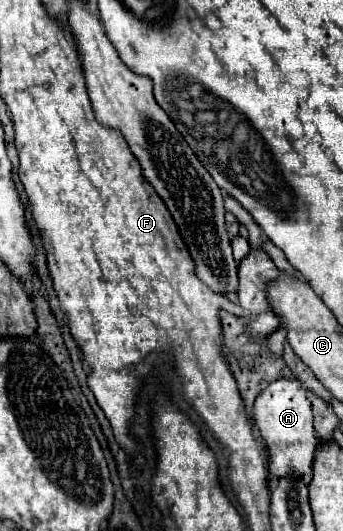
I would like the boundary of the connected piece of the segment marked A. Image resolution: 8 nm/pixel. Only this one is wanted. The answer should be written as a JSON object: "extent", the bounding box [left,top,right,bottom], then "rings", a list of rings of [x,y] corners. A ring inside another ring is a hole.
{"extent":[253,376,319,478],"rings":[[[281,376],[271,382],[255,400],[253,418],[255,424],[269,446],[269,472],[279,478],[289,472],[299,472],[301,476],[309,476],[313,470],[313,456],[319,446],[319,440],[313,430],[313,414],[307,386],[295,376]]]}

